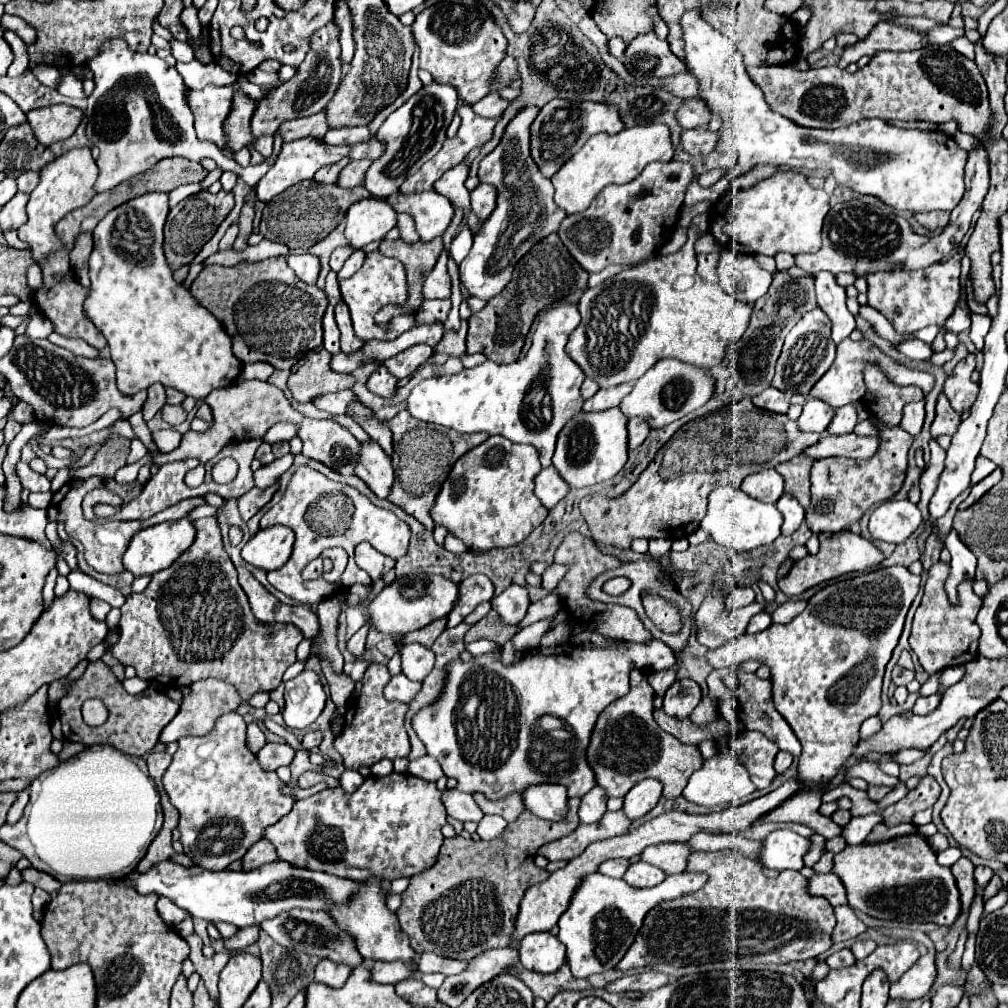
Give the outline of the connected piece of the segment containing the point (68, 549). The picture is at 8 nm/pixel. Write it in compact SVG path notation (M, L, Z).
M61 541L59 553L61 553L61 557L67 561L67 565L69 565L73 571L79 569L79 565L77 565L77 549L75 549L75 545L73 545L71 541Z

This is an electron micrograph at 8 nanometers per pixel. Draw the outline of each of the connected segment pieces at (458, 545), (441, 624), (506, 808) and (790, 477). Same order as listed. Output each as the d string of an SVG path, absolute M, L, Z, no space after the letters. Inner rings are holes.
M451 531L445 535L445 543L443 543L443 547L449 549L451 553L463 553L463 551L467 549L467 547L465 547L465 545L463 545Z
M441 617L439 621L431 621L431 625L425 625L419 631L407 633L405 635L405 643L421 643L421 645L431 647L433 641L445 631L445 625L447 625L447 617Z
M475 793L473 799L477 801L483 813L497 813L507 821L515 821L515 817L519 817L519 813L523 811L521 793L511 793L511 797L503 797L503 801L487 801L483 793Z
M797 455L787 463L779 463L775 469L785 477L785 493L793 493L803 507L811 505L811 467L815 459Z

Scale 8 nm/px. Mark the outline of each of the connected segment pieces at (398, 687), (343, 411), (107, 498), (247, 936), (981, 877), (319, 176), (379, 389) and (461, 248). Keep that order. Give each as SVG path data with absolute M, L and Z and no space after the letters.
M399 673L399 675L391 677L391 681L387 683L387 687L383 689L383 695L389 701L411 703L419 691L421 691L421 683L419 681L411 681L403 673Z
M351 389L339 393L327 393L313 401L313 405L317 405L321 411L327 411L331 415L347 415L349 403L359 403L359 397Z
M99 487L99 489L89 491L89 493L85 495L85 499L83 499L83 511L85 511L85 517L87 517L89 521L95 521L95 519L97 519L95 513L93 513L93 505L95 505L95 503L121 505L121 497L115 495L115 493L111 493L111 491L107 491L105 487Z
M247 927L247 929L239 929L239 933L231 939L225 939L225 947L229 949L245 949L247 945L255 943L259 935L259 927Z
M983 865L975 867L975 881L977 881L979 887L985 887L991 877L993 877L993 869L991 867L983 867Z
M345 157L340 161L337 161L335 165L327 165L327 167L323 167L323 169L319 169L319 173L315 173L315 181L317 183L333 183L333 181L337 181L337 175L339 175L339 171L350 162L350 159Z
M381 364L381 367L369 377L367 387L369 387L375 395L387 399L387 397L393 397L393 395L397 393L397 387L399 387L399 385L397 385L397 379L395 379L393 375L389 375L387 369Z
M464 225L461 231L459 231L459 235L457 235L457 237L453 239L453 243L451 243L451 257L453 257L457 263L461 263L461 261L467 257L469 249L471 249L471 243L473 243L471 229L469 229L468 225Z

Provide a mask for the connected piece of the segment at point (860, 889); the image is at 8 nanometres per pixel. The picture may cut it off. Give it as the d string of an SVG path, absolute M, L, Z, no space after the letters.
M919 833L897 837L883 845L847 845L845 851L835 855L833 873L843 881L849 905L875 919L951 927L961 913L959 889L951 869L937 863L935 851Z

